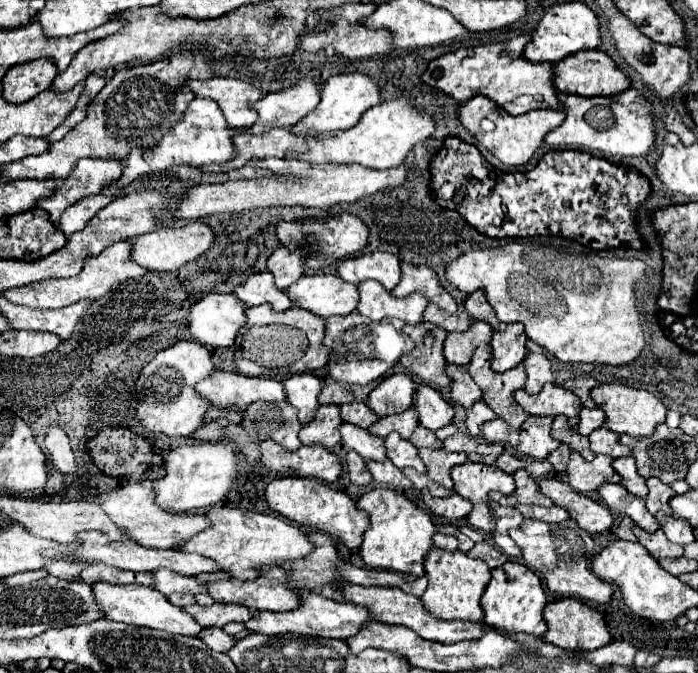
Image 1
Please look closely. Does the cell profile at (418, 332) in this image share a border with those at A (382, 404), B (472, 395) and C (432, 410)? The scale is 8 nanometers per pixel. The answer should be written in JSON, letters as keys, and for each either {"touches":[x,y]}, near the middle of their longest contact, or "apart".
{"A":{"touches":[414,377]},"B":{"touches":[448,375]},"C":{"touches":[430,385]}}

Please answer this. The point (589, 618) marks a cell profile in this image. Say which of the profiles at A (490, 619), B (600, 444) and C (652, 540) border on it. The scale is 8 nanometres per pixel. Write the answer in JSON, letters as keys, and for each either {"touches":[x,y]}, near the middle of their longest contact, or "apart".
{"A":{"touches":[544,619]},"B":"apart","C":"apart"}

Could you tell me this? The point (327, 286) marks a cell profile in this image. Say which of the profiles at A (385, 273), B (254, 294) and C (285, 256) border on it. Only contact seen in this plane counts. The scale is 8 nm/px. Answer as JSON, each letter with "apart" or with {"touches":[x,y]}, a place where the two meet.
{"A":{"touches":[345,280]},"B":{"touches":[290,298]},"C":{"touches":[293,282]}}

